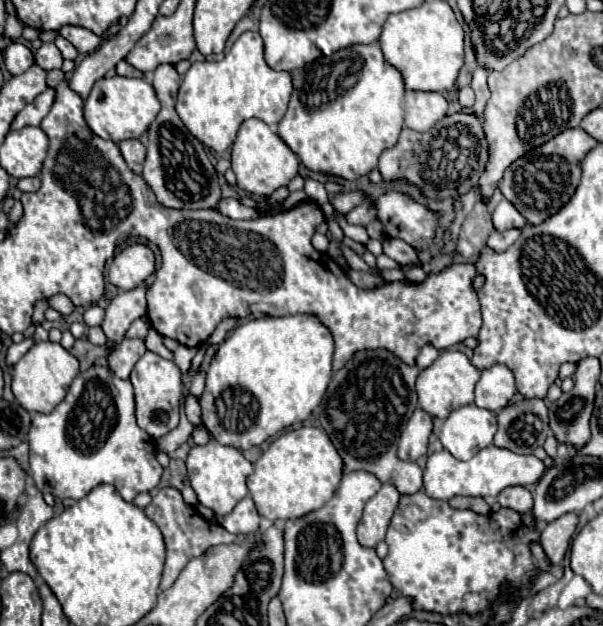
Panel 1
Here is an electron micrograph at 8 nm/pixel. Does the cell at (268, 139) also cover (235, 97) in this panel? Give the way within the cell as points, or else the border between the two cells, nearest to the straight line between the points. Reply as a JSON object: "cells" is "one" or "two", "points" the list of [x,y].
{"cells":"two","points":[[228,152],[231,150],[237,132],[245,120],[258,118],[268,125],[275,127]]}

